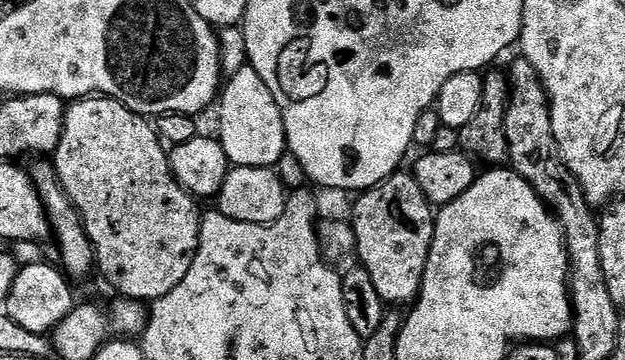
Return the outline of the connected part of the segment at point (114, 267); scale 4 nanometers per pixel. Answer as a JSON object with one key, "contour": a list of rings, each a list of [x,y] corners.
{"contour":[[[91,96],[71,101],[66,107],[64,130],[60,136],[60,144],[54,149],[52,161],[56,176],[60,180],[64,192],[70,198],[70,203],[77,208],[78,214],[82,217],[82,226],[85,227],[86,235],[89,236],[91,244],[94,245],[94,261],[97,273],[102,273],[106,277],[107,284],[112,289],[118,290],[114,292],[117,292],[121,297],[134,298],[143,304],[152,304],[157,298],[168,296],[168,292],[172,292],[172,288],[176,288],[176,284],[180,284],[180,280],[184,280],[184,276],[188,276],[188,268],[192,268],[194,253],[198,250],[203,211],[198,210],[198,206],[200,206],[199,199],[189,194],[179,184],[170,167],[170,155],[167,147],[159,138],[157,129],[151,123],[149,126],[146,122],[149,121],[143,115],[132,112],[123,102],[118,102],[114,98]]]}

